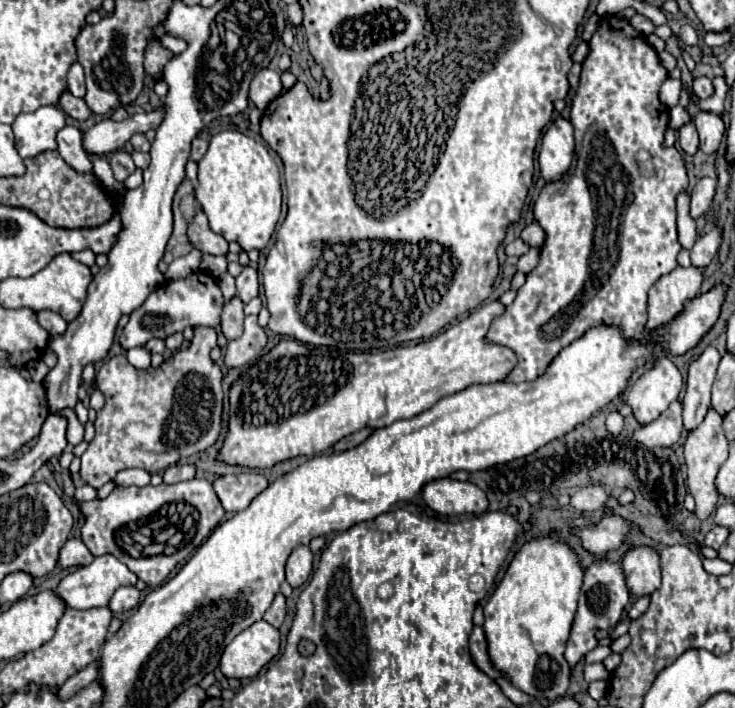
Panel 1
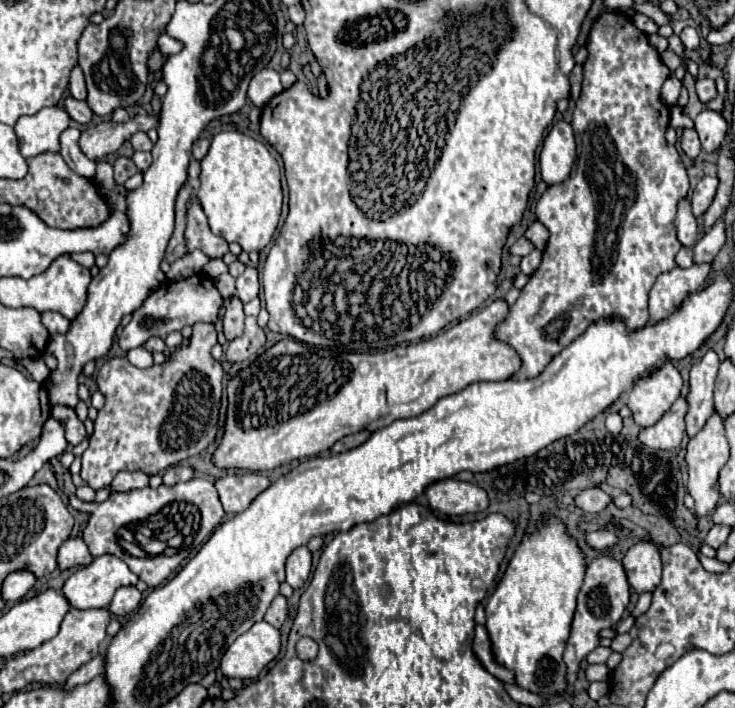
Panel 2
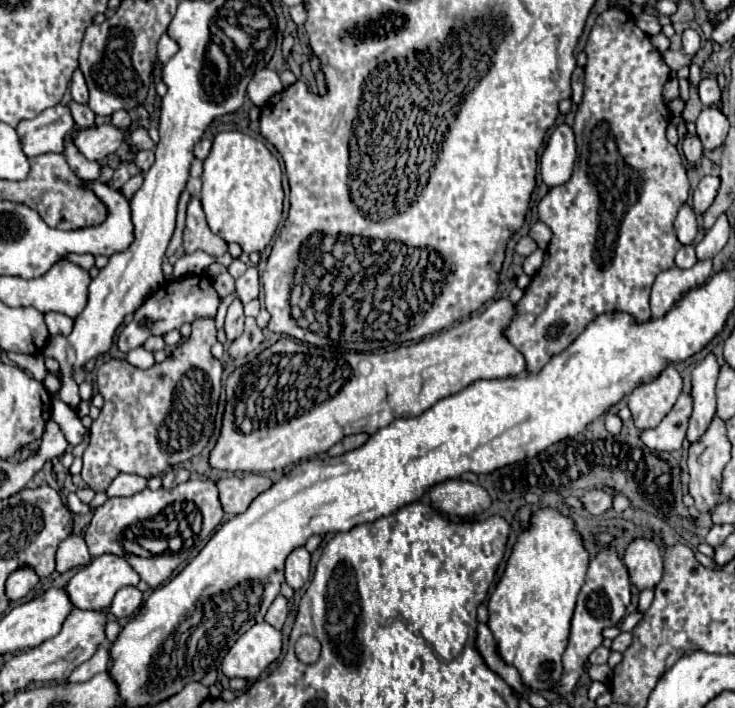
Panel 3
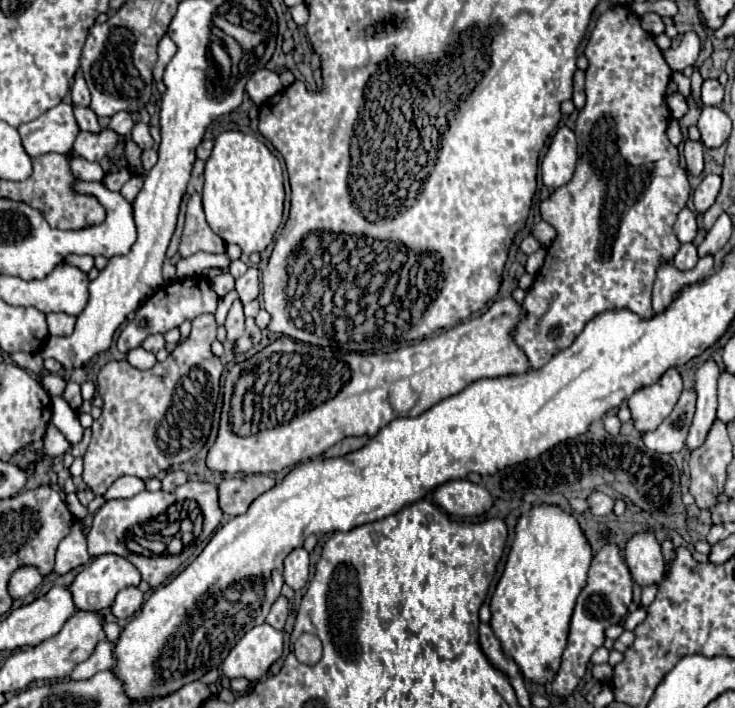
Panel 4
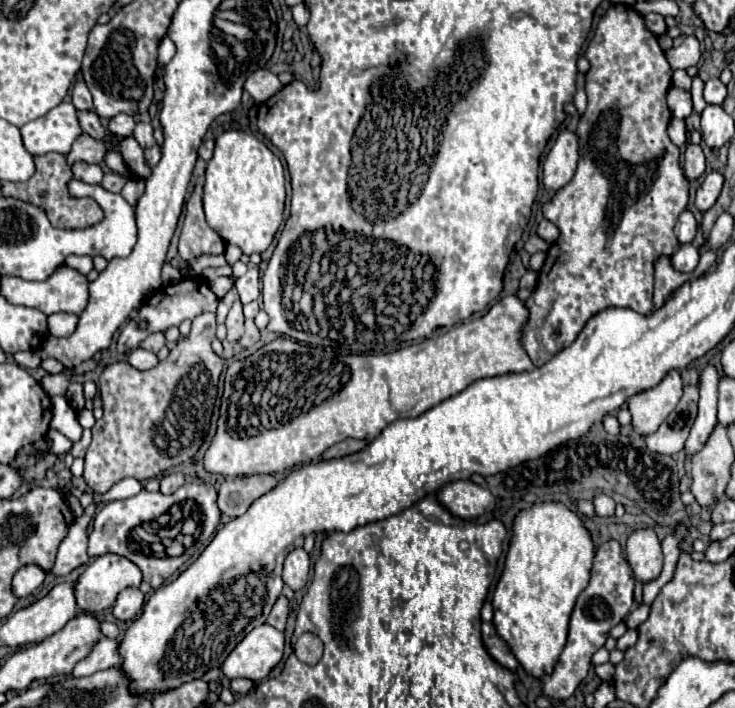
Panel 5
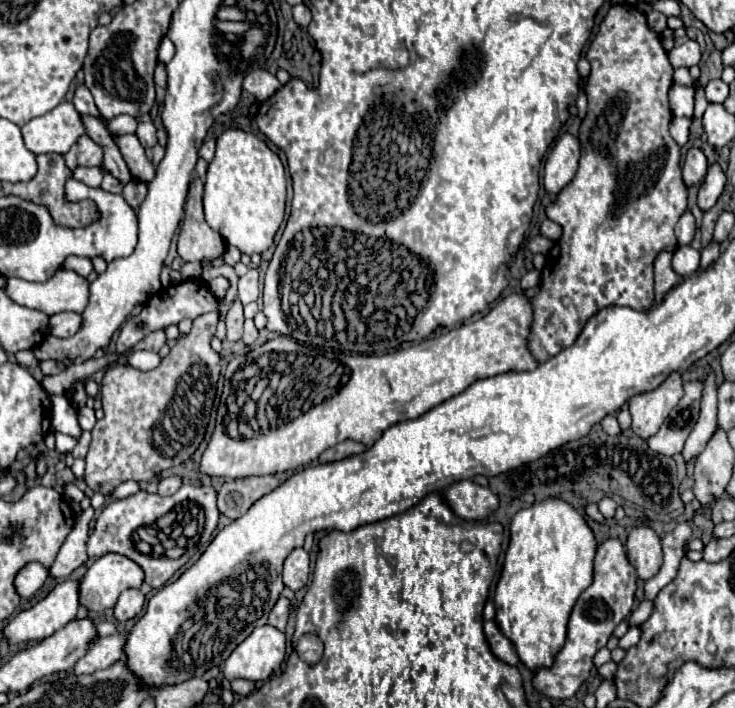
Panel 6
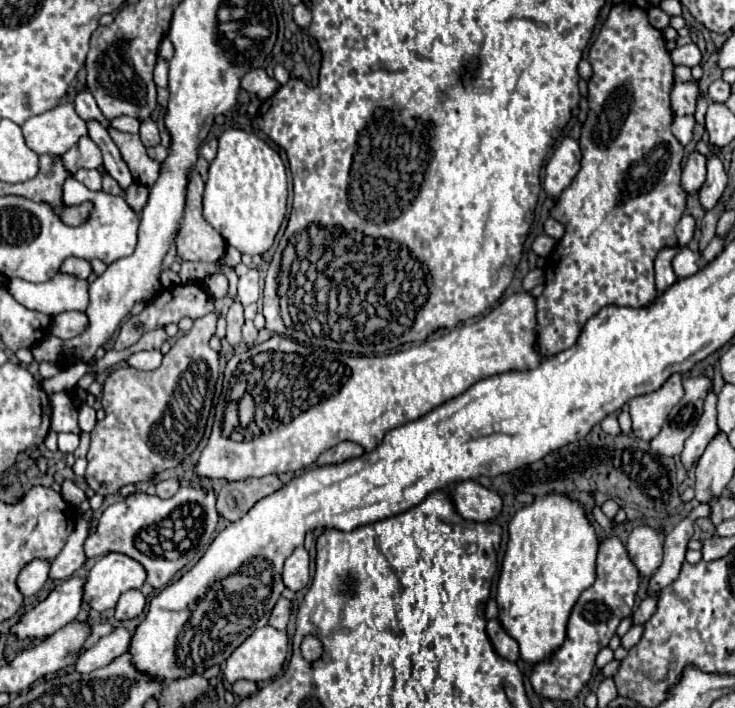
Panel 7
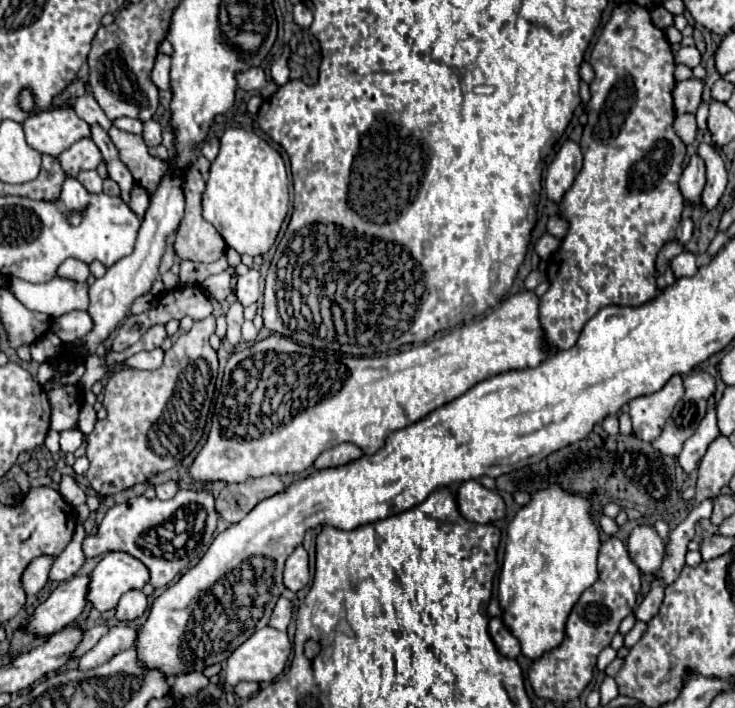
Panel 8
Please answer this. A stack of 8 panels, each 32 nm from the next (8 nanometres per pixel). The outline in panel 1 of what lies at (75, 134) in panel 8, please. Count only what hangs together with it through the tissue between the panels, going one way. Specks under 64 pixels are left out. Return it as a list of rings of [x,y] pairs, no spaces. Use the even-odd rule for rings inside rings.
[[[44,106],[36,112],[16,116],[12,130],[18,154],[28,158],[46,150],[56,150],[56,132],[64,126],[64,112],[56,106]]]

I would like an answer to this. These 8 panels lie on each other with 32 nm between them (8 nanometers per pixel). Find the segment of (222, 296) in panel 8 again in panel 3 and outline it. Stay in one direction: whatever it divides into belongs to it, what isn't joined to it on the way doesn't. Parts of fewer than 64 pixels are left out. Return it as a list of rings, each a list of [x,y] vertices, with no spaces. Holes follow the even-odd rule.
[[[228,272],[220,274],[220,276],[214,278],[214,288],[216,288],[216,292],[220,294],[220,298],[226,298],[228,294],[234,292],[234,278],[232,278]]]

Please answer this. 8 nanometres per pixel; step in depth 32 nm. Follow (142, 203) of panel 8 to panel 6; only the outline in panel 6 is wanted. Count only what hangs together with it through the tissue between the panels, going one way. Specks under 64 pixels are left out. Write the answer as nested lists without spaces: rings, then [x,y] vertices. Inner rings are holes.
[[[138,180],[138,182],[128,182],[122,190],[122,196],[136,210],[140,206],[140,200],[144,200],[144,192],[146,192],[146,184]]]

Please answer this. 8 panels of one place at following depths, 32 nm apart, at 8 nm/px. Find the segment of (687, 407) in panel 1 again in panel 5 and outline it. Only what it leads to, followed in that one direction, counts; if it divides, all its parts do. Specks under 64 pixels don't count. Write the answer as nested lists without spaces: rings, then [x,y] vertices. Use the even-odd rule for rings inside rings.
[[[708,364],[700,370],[700,378],[698,378],[698,392],[700,392],[700,400],[698,400],[698,416],[694,420],[694,426],[690,430],[690,436],[686,440],[686,454],[698,452],[704,446],[704,440],[708,440],[712,428],[716,426],[717,405],[718,405],[718,370],[716,366]]]

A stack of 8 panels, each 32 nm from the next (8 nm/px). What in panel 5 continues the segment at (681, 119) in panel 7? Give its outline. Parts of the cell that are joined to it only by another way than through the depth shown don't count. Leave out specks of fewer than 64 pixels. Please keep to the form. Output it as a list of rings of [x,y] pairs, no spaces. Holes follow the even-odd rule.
[[[670,120],[670,128],[668,128],[668,136],[676,146],[684,146],[686,144],[686,124],[684,120]]]

